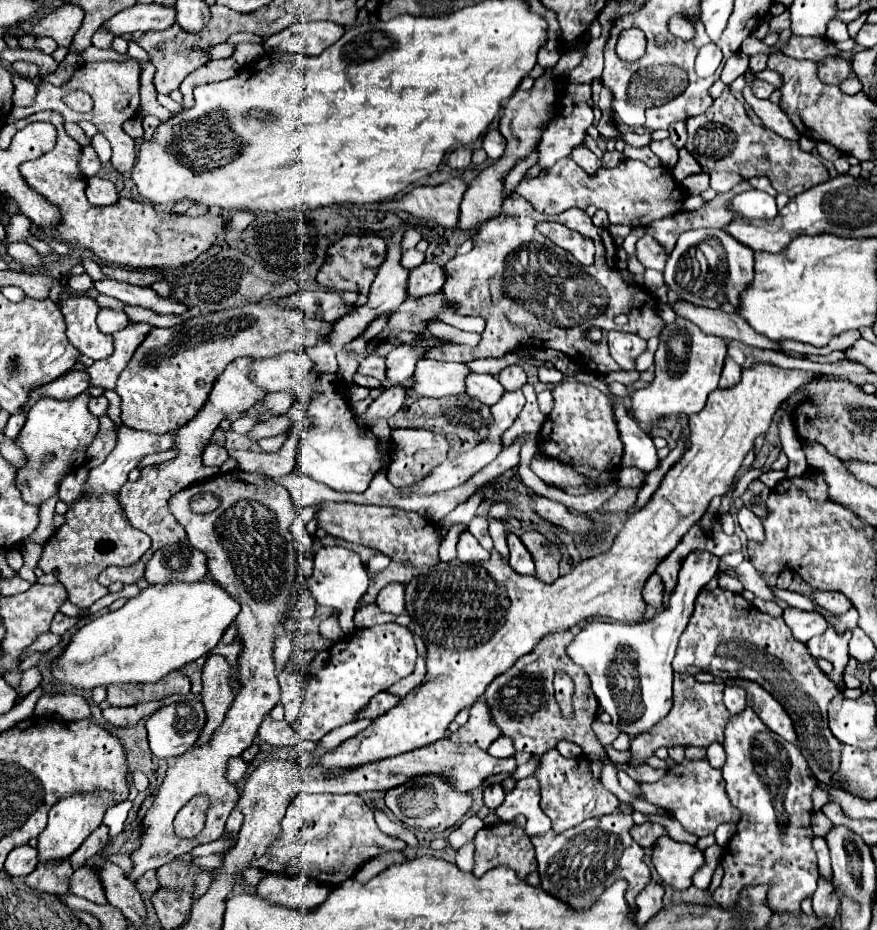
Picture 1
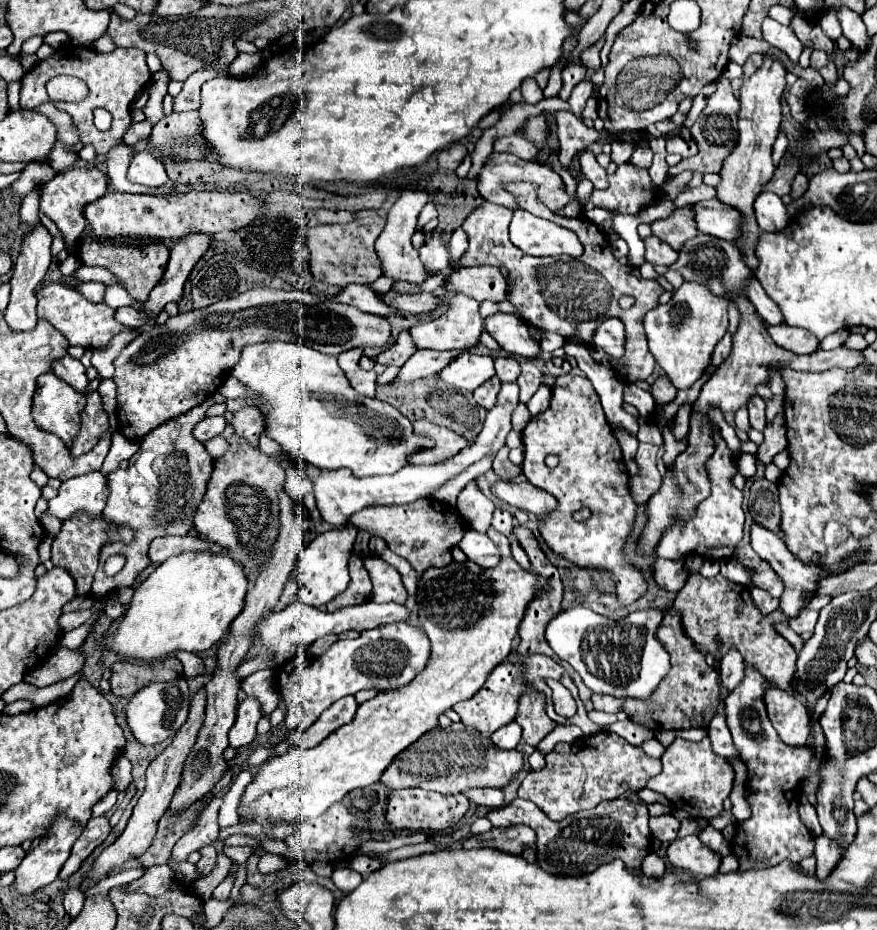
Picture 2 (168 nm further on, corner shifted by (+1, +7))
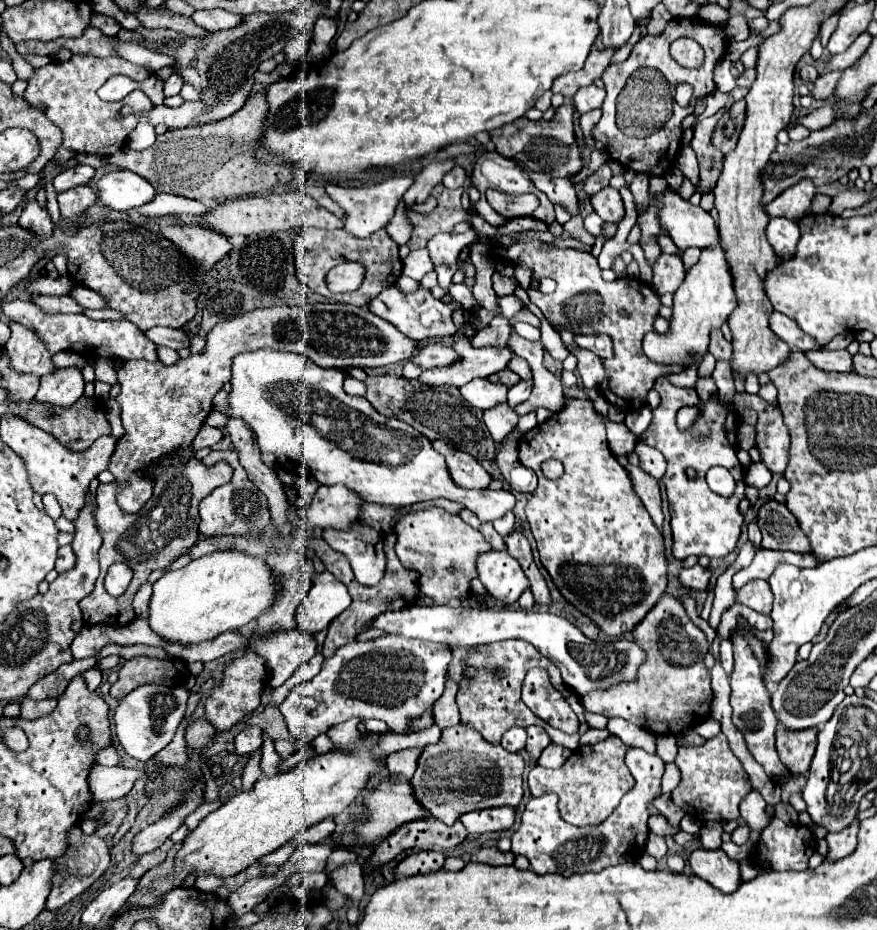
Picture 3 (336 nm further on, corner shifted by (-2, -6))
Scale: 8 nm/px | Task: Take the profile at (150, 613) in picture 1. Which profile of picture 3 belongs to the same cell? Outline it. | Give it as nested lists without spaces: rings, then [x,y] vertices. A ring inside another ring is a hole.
[[[236,550],[208,554],[180,570],[166,572],[154,582],[148,624],[168,644],[196,646],[214,640],[226,630],[240,630],[256,620],[276,598],[272,570],[262,558]]]

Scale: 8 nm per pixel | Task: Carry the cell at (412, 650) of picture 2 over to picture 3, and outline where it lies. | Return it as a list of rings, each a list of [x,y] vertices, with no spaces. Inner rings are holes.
[[[384,634],[370,642],[350,642],[348,646],[342,646],[332,658],[324,660],[322,672],[318,676],[314,676],[308,682],[296,684],[280,704],[280,712],[286,720],[290,734],[300,744],[310,744],[318,734],[324,734],[328,728],[352,716],[358,716],[362,720],[376,718],[386,722],[390,730],[404,732],[408,720],[420,716],[426,708],[434,706],[434,702],[442,696],[448,662],[450,662],[450,648],[438,642],[410,640],[394,634]]]

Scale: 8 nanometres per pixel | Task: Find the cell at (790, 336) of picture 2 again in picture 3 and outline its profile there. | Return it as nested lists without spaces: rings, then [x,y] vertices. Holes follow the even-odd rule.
[[[806,350],[804,356],[820,370],[832,370],[832,372],[852,372],[852,356],[846,350]]]

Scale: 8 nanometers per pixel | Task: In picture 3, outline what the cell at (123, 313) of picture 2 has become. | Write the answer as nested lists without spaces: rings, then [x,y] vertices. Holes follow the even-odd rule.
[[[154,326],[150,330],[144,332],[144,336],[154,342],[156,346],[168,346],[168,348],[182,348],[182,346],[188,346],[188,338],[184,336],[182,330],[174,330],[174,328],[162,328],[162,326]]]

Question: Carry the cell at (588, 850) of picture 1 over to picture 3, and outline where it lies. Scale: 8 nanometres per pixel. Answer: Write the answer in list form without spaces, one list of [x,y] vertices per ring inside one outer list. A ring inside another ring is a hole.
[[[628,748],[626,766],[634,776],[636,786],[622,798],[618,808],[600,826],[580,828],[564,822],[558,814],[558,798],[554,794],[546,794],[540,798],[532,798],[526,804],[520,828],[512,836],[512,850],[526,856],[536,874],[560,874],[564,878],[582,872],[600,872],[608,866],[622,862],[624,858],[634,860],[638,856],[638,852],[634,850],[642,852],[648,840],[648,804],[654,796],[660,794],[664,762],[658,754],[650,754],[642,748]],[[640,838],[644,838],[644,844]]]

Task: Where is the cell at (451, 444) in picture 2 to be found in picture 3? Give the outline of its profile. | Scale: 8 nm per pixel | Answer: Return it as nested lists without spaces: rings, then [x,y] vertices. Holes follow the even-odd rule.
[[[434,440],[432,446],[440,446],[440,454],[446,456],[448,472],[456,486],[466,488],[466,490],[488,488],[492,478],[474,456],[460,450],[452,450],[452,446],[448,446],[444,440]]]

